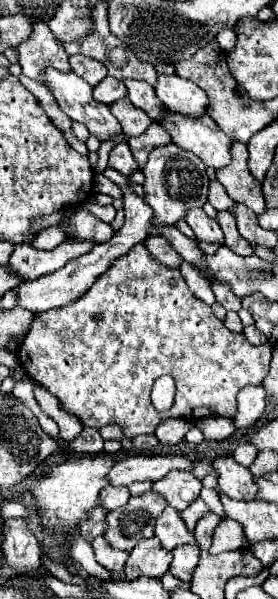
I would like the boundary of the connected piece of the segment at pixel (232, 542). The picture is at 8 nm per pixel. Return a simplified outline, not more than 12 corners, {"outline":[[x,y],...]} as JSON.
{"outline":[[223,518],[215,532],[211,550],[237,550],[245,544],[237,520]]}

